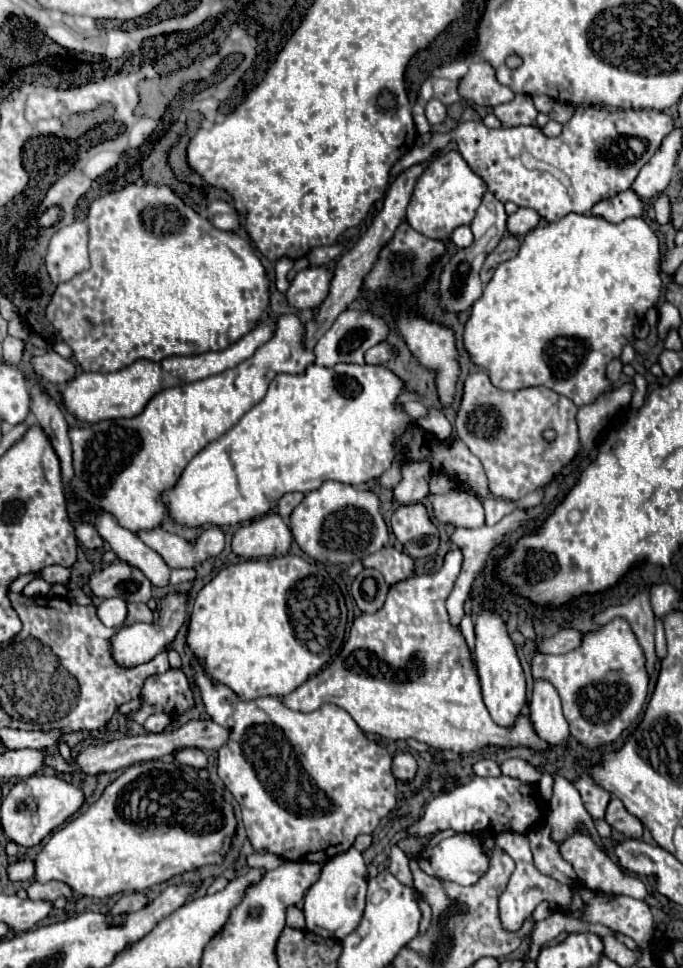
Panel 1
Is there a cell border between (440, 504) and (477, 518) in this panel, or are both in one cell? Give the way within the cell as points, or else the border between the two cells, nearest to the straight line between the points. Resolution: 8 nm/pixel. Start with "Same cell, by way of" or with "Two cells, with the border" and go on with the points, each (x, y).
Same cell, by way of (458, 517)

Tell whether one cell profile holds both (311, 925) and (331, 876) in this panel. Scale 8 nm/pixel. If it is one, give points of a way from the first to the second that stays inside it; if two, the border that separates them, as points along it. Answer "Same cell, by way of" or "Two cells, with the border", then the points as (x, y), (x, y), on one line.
Same cell, by way of (311, 921), (331, 889)

